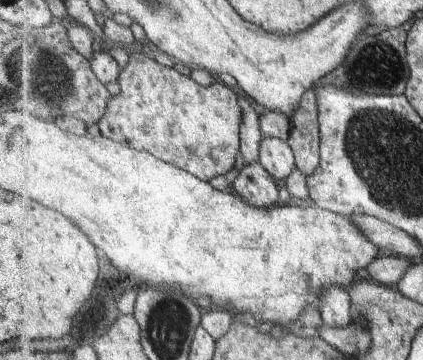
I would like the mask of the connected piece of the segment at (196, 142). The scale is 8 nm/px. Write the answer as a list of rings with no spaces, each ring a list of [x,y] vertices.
[[[140,52],[129,55],[126,66],[121,69],[118,82],[120,92],[112,97],[107,111],[97,124],[100,134],[133,149],[148,151],[160,160],[187,170],[205,181],[228,174],[234,168],[236,156],[241,152],[243,124],[243,108],[237,88],[228,88],[217,79],[211,85],[202,86],[192,76],[180,74],[172,66],[162,66],[154,58]]]

